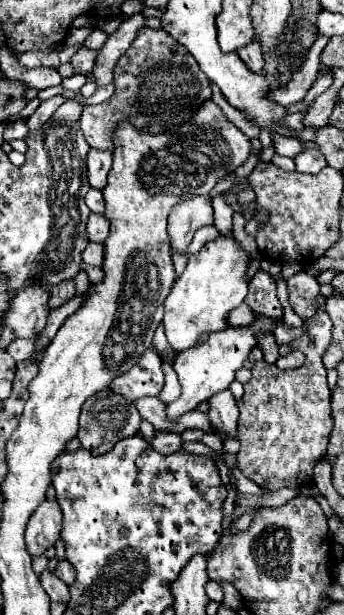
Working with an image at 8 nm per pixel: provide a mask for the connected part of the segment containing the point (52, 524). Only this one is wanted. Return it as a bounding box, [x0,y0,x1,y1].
[26,501,62,557]

